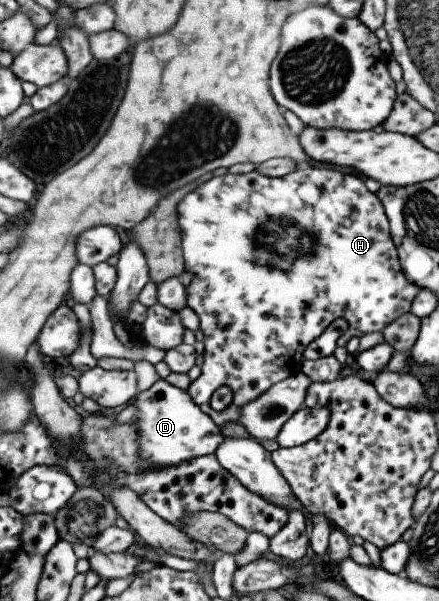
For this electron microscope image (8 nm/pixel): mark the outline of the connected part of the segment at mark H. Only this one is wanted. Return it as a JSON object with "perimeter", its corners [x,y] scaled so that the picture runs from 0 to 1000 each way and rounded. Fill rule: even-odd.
{"perimeter":[[[697,275],[674,280],[665,288],[631,296],[608,296],[579,283],[558,290],[526,290],[517,286],[517,290],[483,295],[469,304],[446,309],[408,336],[403,343],[403,369],[415,384],[415,423],[419,431],[419,449],[405,459],[405,464],[419,476],[421,507],[446,521],[453,531],[453,547],[462,554],[462,589],[456,622],[433,636],[426,652],[435,659],[435,666],[446,672],[446,677],[460,687],[467,687],[499,712],[513,704],[524,704],[524,700],[542,704],[542,697],[549,692],[547,679],[601,656],[617,641],[683,619],[686,604],[692,601],[692,579],[743,549],[763,531],[779,529],[790,537],[788,551],[768,564],[770,577],[786,576],[800,561],[818,561],[820,564],[822,557],[868,552],[882,537],[902,531],[902,526],[932,517],[936,501],[959,483],[952,476],[929,471],[929,466],[911,451],[904,418],[886,389],[882,361],[856,323],[843,321],[820,296],[777,290],[765,281],[752,278],[708,278]],[[592,418],[606,418],[606,424],[610,424],[610,418],[615,421],[624,418],[629,424],[638,424],[638,438],[629,438],[629,444],[610,444],[610,438],[606,438],[606,444],[592,444]],[[501,641],[522,644],[528,654],[528,666],[510,681],[490,684],[478,679],[474,671],[478,657]]]}

